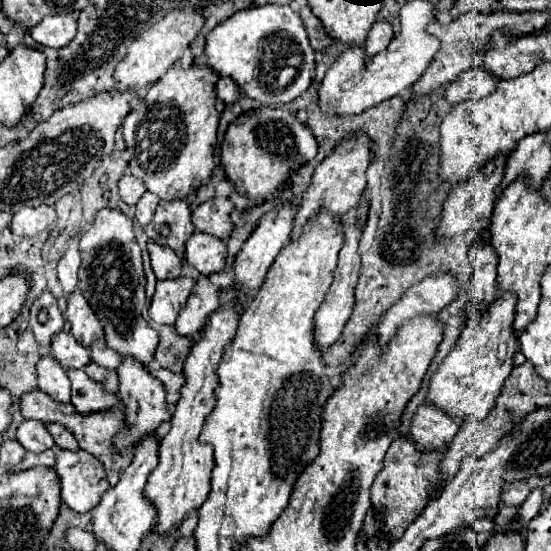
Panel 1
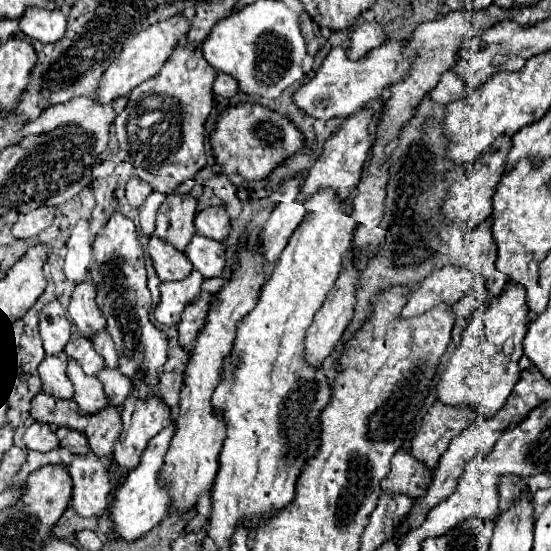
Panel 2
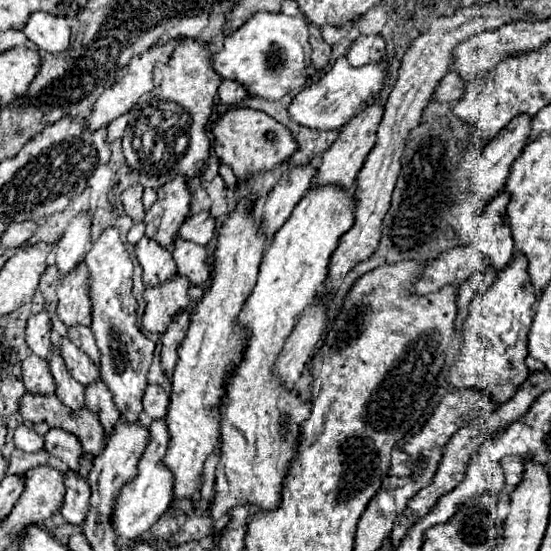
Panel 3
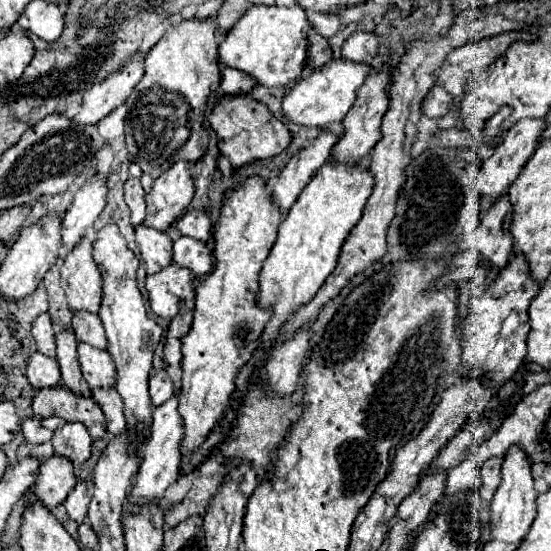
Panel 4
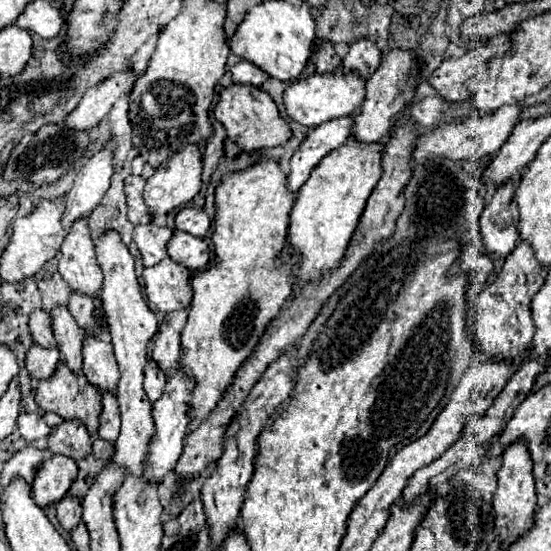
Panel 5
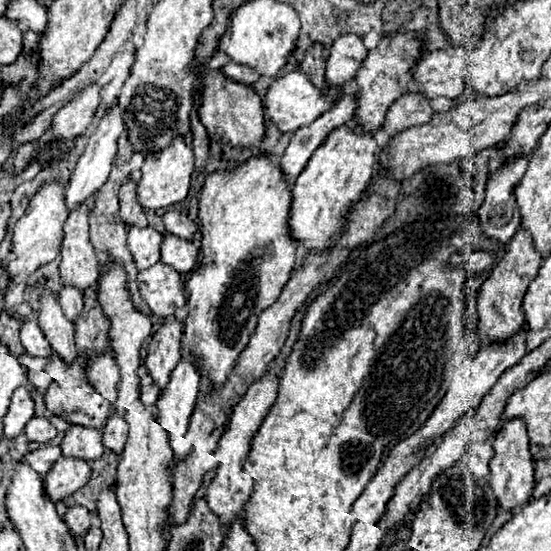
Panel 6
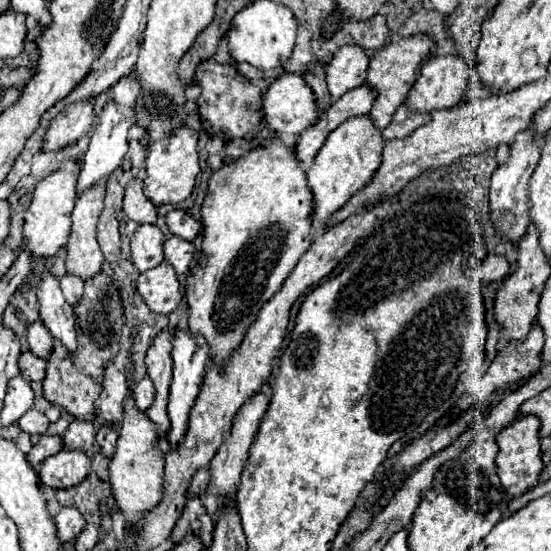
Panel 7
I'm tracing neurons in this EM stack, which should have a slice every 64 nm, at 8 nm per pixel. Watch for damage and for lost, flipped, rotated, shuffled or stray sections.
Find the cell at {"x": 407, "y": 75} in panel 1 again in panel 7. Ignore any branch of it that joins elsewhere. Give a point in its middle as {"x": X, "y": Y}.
{"x": 289, "y": 108}

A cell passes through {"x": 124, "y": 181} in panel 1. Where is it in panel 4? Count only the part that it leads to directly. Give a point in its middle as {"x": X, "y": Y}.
{"x": 134, "y": 194}

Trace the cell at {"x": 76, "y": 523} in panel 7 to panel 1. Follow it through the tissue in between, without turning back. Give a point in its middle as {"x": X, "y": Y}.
{"x": 83, "y": 480}

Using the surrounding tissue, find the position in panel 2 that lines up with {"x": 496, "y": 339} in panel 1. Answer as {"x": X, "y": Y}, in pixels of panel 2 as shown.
{"x": 502, "y": 341}

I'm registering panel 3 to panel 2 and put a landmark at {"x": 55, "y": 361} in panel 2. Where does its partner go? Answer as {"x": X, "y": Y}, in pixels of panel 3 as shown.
{"x": 40, "y": 361}

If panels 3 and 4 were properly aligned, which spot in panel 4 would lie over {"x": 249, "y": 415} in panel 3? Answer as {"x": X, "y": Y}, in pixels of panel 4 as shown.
{"x": 254, "y": 399}

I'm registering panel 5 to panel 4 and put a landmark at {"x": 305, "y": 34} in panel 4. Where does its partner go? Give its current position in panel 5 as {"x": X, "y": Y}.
{"x": 312, "y": 36}

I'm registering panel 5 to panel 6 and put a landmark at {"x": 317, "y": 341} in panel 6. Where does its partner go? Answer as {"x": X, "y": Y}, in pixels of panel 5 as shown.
{"x": 328, "y": 344}

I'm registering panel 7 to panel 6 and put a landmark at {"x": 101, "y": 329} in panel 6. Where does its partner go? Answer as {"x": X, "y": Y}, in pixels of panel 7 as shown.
{"x": 104, "y": 327}

